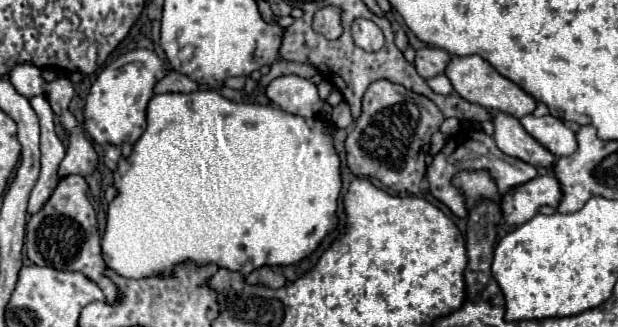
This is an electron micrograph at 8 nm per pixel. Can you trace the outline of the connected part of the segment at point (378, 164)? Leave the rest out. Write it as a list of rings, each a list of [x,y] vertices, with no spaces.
[[[376,80],[366,90],[362,100],[362,114],[354,122],[354,128],[348,132],[348,138],[346,138],[348,166],[358,176],[378,178],[384,186],[388,186],[398,194],[418,194],[420,184],[426,180],[426,156],[430,148],[430,138],[440,130],[442,122],[444,122],[442,112],[426,96],[406,90],[402,84],[394,84],[390,80]]]

